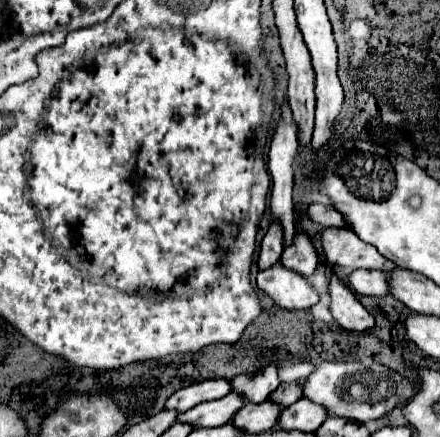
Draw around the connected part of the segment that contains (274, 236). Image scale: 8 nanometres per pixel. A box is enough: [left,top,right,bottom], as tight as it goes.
[258,224,284,270]

